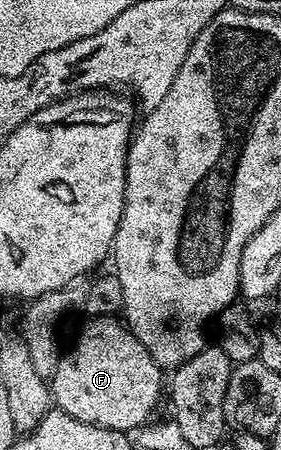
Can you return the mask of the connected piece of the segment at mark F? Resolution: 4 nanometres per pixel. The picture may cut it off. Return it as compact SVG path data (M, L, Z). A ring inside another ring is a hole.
M97 318L78 334L51 377L51 400L79 422L129 434L150 423L149 415L161 396L163 369L147 354L143 342L124 323L116 322Z

